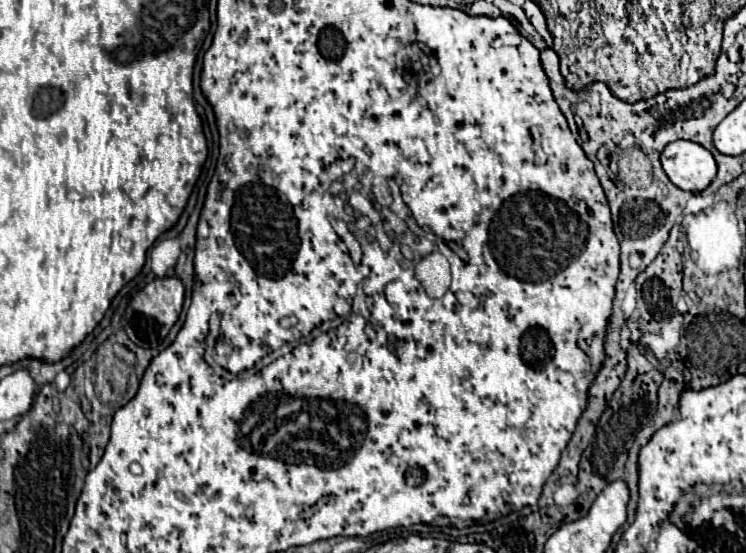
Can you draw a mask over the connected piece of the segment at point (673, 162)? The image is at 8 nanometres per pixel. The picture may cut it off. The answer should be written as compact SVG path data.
M694 141L668 143L660 155L668 179L682 191L700 193L716 177L716 161L708 149Z

